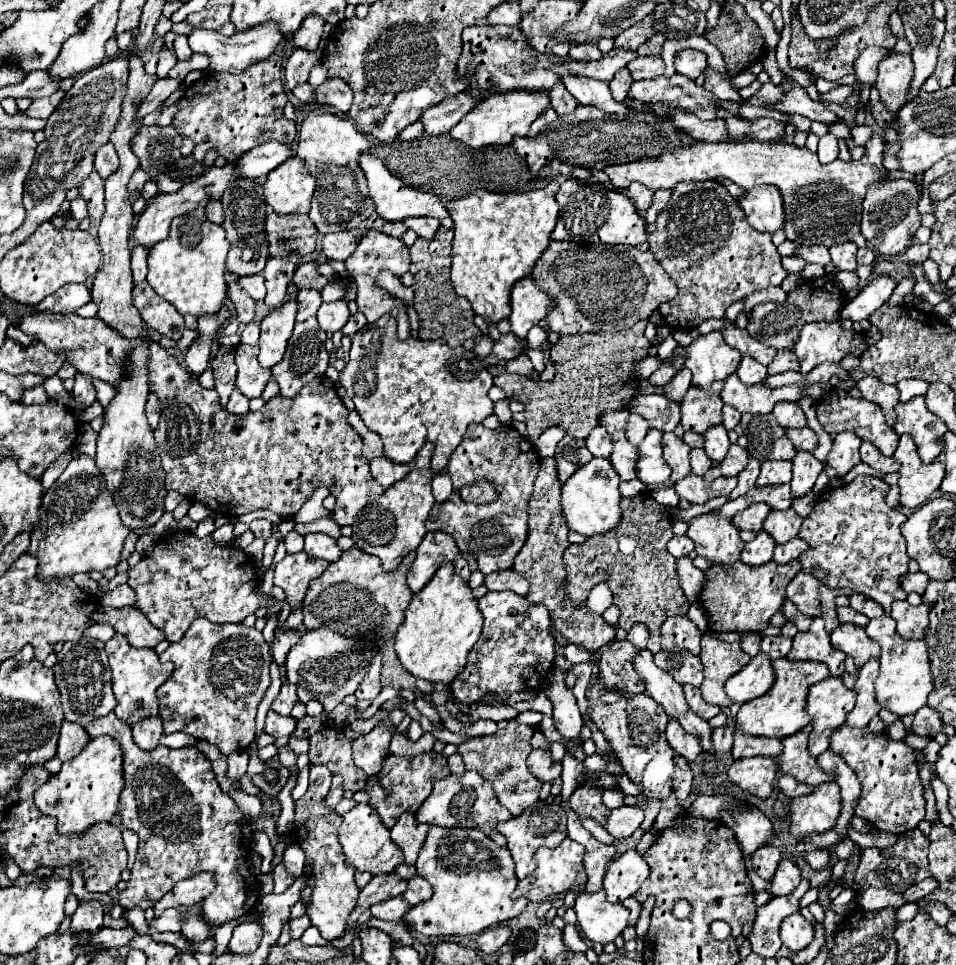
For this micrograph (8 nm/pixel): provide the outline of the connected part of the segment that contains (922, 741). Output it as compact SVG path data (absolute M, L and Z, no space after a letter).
M915 733L906 735L904 738L905 743L913 748L913 750L923 750L932 740L929 736L919 736Z

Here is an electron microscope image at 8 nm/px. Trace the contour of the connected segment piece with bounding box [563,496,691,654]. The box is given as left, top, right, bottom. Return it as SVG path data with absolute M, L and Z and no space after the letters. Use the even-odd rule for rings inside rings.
M635 496L635 498L623 498L621 500L621 510L623 510L623 518L619 522L619 526L611 532L607 532L605 536L601 536L599 540L587 540L585 544L571 544L565 550L565 566L567 566L567 596L573 600L573 604L581 604L589 590L599 584L599 582L607 582L609 588L613 590L613 604L621 610L621 620L619 620L619 628L623 630L631 630L633 624L643 622L647 624L649 632L651 632L651 642L649 642L649 650L655 654L661 650L659 642L661 642L661 624L663 620L667 620L669 616L675 614L687 614L689 610L689 602L683 594L681 582L679 582L679 574L677 574L677 564L675 558L667 552L667 540L673 538L673 518L671 518L671 510L655 504L651 498L645 496Z

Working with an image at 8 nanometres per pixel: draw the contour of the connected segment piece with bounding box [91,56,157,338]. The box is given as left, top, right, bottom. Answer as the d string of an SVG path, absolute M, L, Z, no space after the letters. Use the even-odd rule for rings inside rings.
M133 56L129 60L131 64L131 72L129 72L129 82L127 82L127 96L123 102L123 112L119 118L119 124L115 128L115 132L111 134L111 142L115 144L115 150L119 154L119 170L115 174L111 174L105 182L105 214L101 218L101 226L99 226L99 244L101 244L101 254L103 254L103 262L99 272L95 274L95 282L93 282L93 302L99 306L99 318L109 326L115 328L123 338L135 338L135 336L143 336L143 320L137 312L137 308L133 306L131 300L131 290L133 290L133 278L131 278L131 250L129 250L129 236L131 236L131 228L135 226L135 216L131 206L127 204L127 182L131 178L131 174L139 168L139 160L131 150L131 140L135 136L135 132L143 126L139 120L135 120L139 102L149 94L151 86L155 84L157 76L149 76L143 70L143 62L139 56Z

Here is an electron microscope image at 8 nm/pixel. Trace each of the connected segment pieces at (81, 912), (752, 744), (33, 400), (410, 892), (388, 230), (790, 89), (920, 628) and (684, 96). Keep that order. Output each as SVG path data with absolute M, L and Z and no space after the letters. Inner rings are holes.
M83 902L71 916L71 932L95 934L103 928L103 908L99 902Z
M739 730L735 732L735 742L731 750L733 760L753 758L753 756L777 758L779 752L783 752L783 744L779 738L751 738L751 736L743 736Z
M35 386L35 388L29 388L25 394L23 394L23 398L21 398L21 402L23 404L43 404L43 402L47 402L49 398L47 398L47 392L45 392L45 388L43 386Z
M415 876L409 880L409 886L403 892L403 898L409 904L419 904L423 900L429 900L431 898L431 884L427 884L427 880L423 880L421 876Z
M385 222L379 232L387 234L387 236L395 236L395 238L403 238L403 234L407 232L407 226L403 222Z
M783 82L781 88L785 88L785 92L787 92L785 98L770 108L777 108L777 110L787 112L787 114L803 114L809 120L817 120L817 122L823 122L827 126L839 122L835 112L831 112L823 104L811 100L809 94L805 92L805 88L801 88L797 82Z
M907 600L895 602L891 608L891 618L897 622L897 632L903 638L923 640L927 624L929 624L931 608L933 608L933 604L911 606Z
M675 74L671 78L659 76L655 80L645 80L645 82L633 82L629 88L629 98L637 100L657 100L673 106L681 106L687 112L695 112L701 120L715 120L715 108L727 108L731 114L739 114L739 104L737 102L723 102L715 98L715 94L707 92L705 88L697 86L693 80L687 76Z

